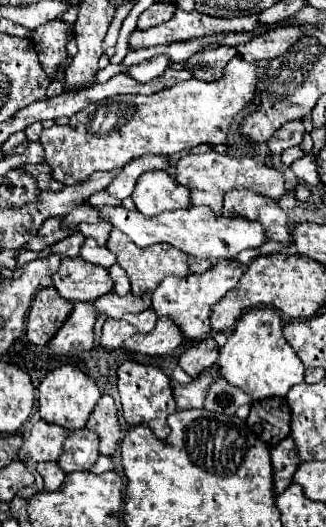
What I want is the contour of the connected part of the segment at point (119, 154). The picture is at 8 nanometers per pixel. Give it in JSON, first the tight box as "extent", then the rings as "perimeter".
{"extent":[41,57,257,185],"perimeter":[[[233,57],[233,61],[225,67],[225,75],[221,81],[205,83],[197,79],[179,81],[177,85],[153,93],[153,95],[115,95],[101,103],[93,103],[81,109],[77,115],[69,119],[69,125],[53,125],[43,129],[41,145],[45,149],[45,163],[51,167],[51,177],[61,181],[63,185],[79,185],[93,171],[109,171],[113,167],[123,167],[125,163],[143,157],[143,155],[173,155],[183,149],[197,147],[201,143],[225,143],[227,129],[233,117],[243,111],[255,93],[257,83],[257,63],[247,63],[243,59]]]}

